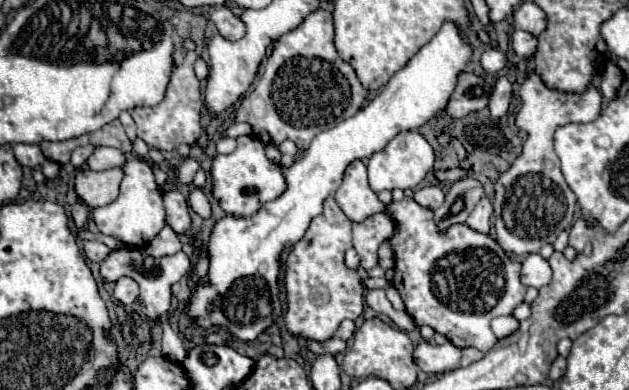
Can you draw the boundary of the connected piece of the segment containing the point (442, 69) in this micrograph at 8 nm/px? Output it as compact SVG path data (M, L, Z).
M445 21L443 27L439 29L439 33L425 47L421 47L419 53L403 69L399 69L389 79L385 89L381 93L377 93L377 97L369 105L365 105L357 115L341 121L333 129L319 133L311 141L311 147L303 153L303 157L297 159L293 163L293 167L283 169L287 189L281 197L261 205L261 209L251 217L223 217L213 227L211 241L209 241L209 281L211 281L211 285L197 285L195 293L191 295L191 317L195 317L203 329L207 329L211 325L225 327L241 341L253 341L259 333L263 333L273 323L273 313L275 313L275 317L281 315L281 301L279 301L279 287L277 287L277 277L279 277L279 269L281 269L281 261L279 261L281 251L285 247L291 247L291 243L297 243L305 235L311 219L321 213L323 201L327 199L327 195L335 193L339 189L343 173L351 161L371 157L375 151L381 151L397 133L419 129L431 117L445 111L445 105L457 85L457 73L465 71L465 67L471 59L471 53L473 53L473 47L465 41L461 29L453 21Z

